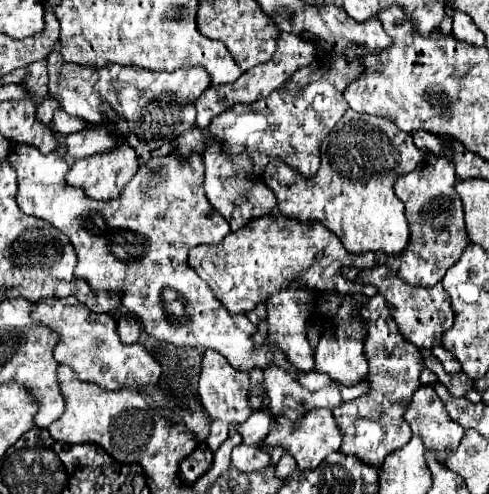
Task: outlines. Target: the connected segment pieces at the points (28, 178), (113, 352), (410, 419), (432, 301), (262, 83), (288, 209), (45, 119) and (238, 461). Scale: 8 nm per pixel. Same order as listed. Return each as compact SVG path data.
M19 144L19 146L13 146L13 150L9 152L9 162L13 164L13 168L17 170L17 176L19 176L19 192L17 192L19 208L25 214L43 218L43 220L51 222L55 228L59 228L71 240L71 244L75 248L75 254L77 254L75 276L87 280L93 290L121 292L123 294L121 304L143 322L145 332L149 336L153 336L155 340L169 342L173 346L193 346L193 348L217 350L221 356L225 356L225 360L233 368L243 370L243 372L249 372L253 368L265 370L267 366L275 364L275 366L285 368L309 392L337 386L339 394L345 402L357 398L359 394L363 394L367 390L365 382L359 382L355 386L343 386L339 382L333 382L329 376L325 376L321 372L297 370L289 362L289 358L279 348L269 346L267 340L263 344L257 344L253 340L257 326L245 314L237 314L237 316L229 314L229 310L225 310L225 306L221 306L221 302L217 302L217 298L213 298L213 292L209 290L209 286L205 286L205 282L187 264L187 254L193 246L217 244L231 232L229 222L225 222L225 218L221 218L221 214L217 214L217 210L213 210L211 202L205 198L201 156L193 154L189 160L179 160L173 154L153 156L145 162L145 166L141 166L141 170L125 186L125 190L121 192L119 198L105 200L105 202L91 200L91 198L87 198L87 194L83 190L77 190L65 182L65 174L69 170L69 166L65 166L63 156L57 152L41 154L31 144Z
M43 298L31 304L31 320L37 326L45 326L59 334L59 342L53 356L59 364L67 364L77 378L93 382L105 390L119 390L127 386L149 386L161 378L161 366L143 344L123 344L115 330L115 318L111 314L95 314L83 306L77 298Z
M423 384L413 394L413 402L405 412L405 420L413 434L417 434L429 450L437 452L437 460L441 464L445 464L447 456L457 450L465 434L465 430L461 430L461 426L451 420L445 404L429 384Z
M385 266L373 268L369 272L361 272L357 268L343 268L343 276L349 278L351 282L363 282L363 284L373 284L379 294L385 298L389 312L399 326L399 332L403 334L405 340L415 344L417 348L431 348L435 344L441 344L441 334L451 326L449 320L453 320L453 310L449 302L449 294L441 284L435 284L431 288L417 288L409 286L403 282L397 274L391 274Z
M281 32L277 38L277 50L273 54L271 60L267 60L261 66L255 66L249 72L243 72L237 82L233 84L219 84L219 86L211 86L209 90L205 90L197 102L195 102L195 110L197 110L197 126L205 128L217 114L221 114L223 110L227 110L233 104L249 104L261 98L267 98L273 90L277 90L287 78L291 78L291 74L307 64L311 64L315 60L315 46L307 40L303 40L301 36L289 34L289 32Z
M347 110L341 122L337 122L337 126L329 132L329 138L325 138L321 146L321 166L315 176L305 178L295 170L289 170L285 162L271 162L265 168L265 184L275 194L277 208L283 216L297 218L299 222L309 220L321 222L341 238L347 252L351 254L383 252L387 256L399 256L405 252L409 244L409 226L403 214L401 200L393 190L393 184L397 182L397 178L409 174L417 166L417 162L421 162L421 158L423 154L421 150L415 148L411 134L397 130L397 126L387 122L387 118Z
M43 102L39 108L37 108L37 120L41 122L41 124L45 124L45 126L49 126L51 124L51 118L53 118L53 112L57 110L57 106L53 106L53 102Z
M239 444L233 448L233 458L231 464L239 470L239 472L255 472L255 470L263 470L265 466L271 464L271 456L261 450L259 446L247 446L247 444Z

